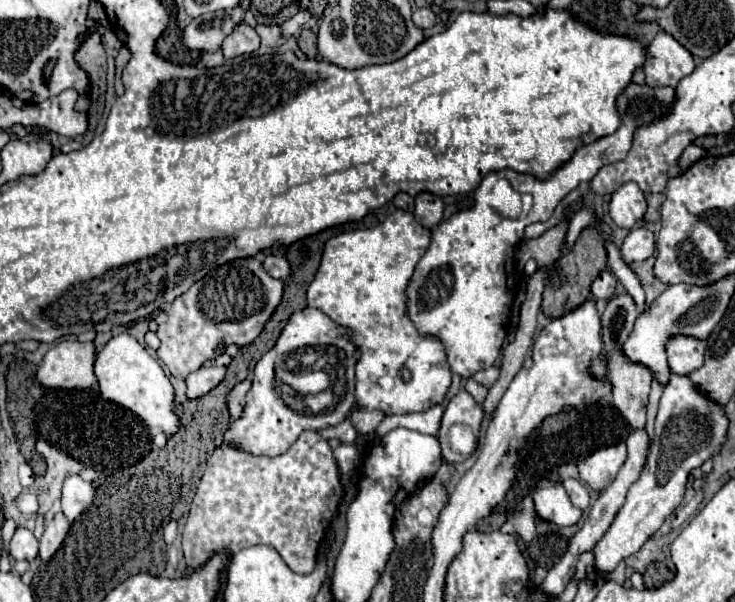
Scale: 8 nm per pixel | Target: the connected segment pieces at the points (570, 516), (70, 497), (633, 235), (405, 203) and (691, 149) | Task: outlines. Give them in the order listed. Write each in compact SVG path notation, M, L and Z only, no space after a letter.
M562 485L538 489L534 493L534 503L536 503L536 511L542 519L552 521L552 523L562 525L562 527L576 525L582 517L582 511L570 503Z
M68 475L62 485L62 511L68 517L68 521L74 521L80 517L94 499L92 485L78 475Z
M644 227L632 229L620 247L620 257L624 259L624 263L644 261L652 255L654 247L656 247L656 241L652 237L652 231L644 229Z
M398 193L392 203L394 203L398 209L404 209L404 211L408 211L408 213L412 213L412 209L414 209L414 199L412 199L408 193Z
M688 145L686 149L684 149L684 153L678 157L678 165L682 167L682 169L688 169L692 163L696 163L700 157L704 157L706 155L706 151L702 149L702 147L698 147L698 145Z

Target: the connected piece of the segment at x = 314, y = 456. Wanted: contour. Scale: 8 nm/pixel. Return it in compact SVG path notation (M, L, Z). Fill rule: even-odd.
M304 431L296 443L278 457L254 457L232 447L216 447L208 459L206 473L200 479L196 497L190 507L188 521L182 533L182 549L190 569L202 567L212 553L238 553L252 545L274 547L294 573L310 573L316 565L316 551L330 525L338 503L342 499L342 485L332 449L318 431Z

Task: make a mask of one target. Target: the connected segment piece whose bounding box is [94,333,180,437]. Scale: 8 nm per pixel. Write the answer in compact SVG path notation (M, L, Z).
M122 333L110 339L106 347L98 351L94 371L96 371L100 393L104 399L130 409L146 425L160 427L168 437L180 429L180 419L174 413L174 393L176 391L170 379L164 375L158 361L150 357L148 351L134 337Z

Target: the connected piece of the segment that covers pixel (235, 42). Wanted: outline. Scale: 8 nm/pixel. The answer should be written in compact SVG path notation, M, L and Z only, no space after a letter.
M244 21L240 25L236 25L236 29L224 39L222 43L222 51L224 57L236 57L236 55L246 55L246 53L254 53L260 47L260 37L256 33L254 27L246 25Z

